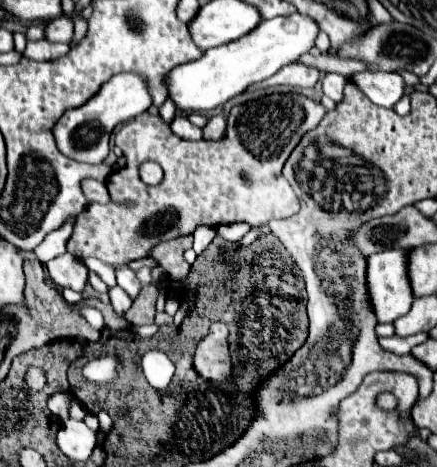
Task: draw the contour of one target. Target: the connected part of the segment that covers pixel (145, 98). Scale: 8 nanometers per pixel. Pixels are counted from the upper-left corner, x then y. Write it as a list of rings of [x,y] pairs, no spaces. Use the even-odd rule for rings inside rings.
[[[121,73],[111,77],[103,87],[83,105],[77,109],[69,109],[63,113],[59,123],[53,127],[55,143],[63,155],[75,159],[79,163],[99,165],[109,155],[109,135],[115,125],[135,119],[137,115],[145,113],[151,107],[151,97],[143,79],[137,73]]]

